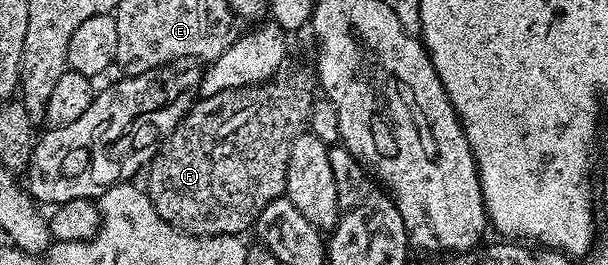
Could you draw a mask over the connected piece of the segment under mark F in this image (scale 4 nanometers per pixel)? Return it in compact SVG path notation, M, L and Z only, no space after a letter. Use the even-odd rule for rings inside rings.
M297 70L294 74L282 73L280 76L274 77L272 81L266 81L260 85L237 87L234 90L225 90L213 95L210 98L201 98L186 113L185 117L161 144L153 161L147 168L147 184L145 183L145 191L149 199L155 204L155 210L159 212L159 216L165 222L170 223L177 230L185 234L195 235L197 237L213 237L215 235L242 235L243 231L252 229L255 222L263 212L263 208L269 202L282 197L286 188L286 172L289 167L289 157L291 156L291 148L293 141L300 134L306 133L307 127L310 125L312 116L313 103L315 101L315 78L312 73L309 74L305 70Z

